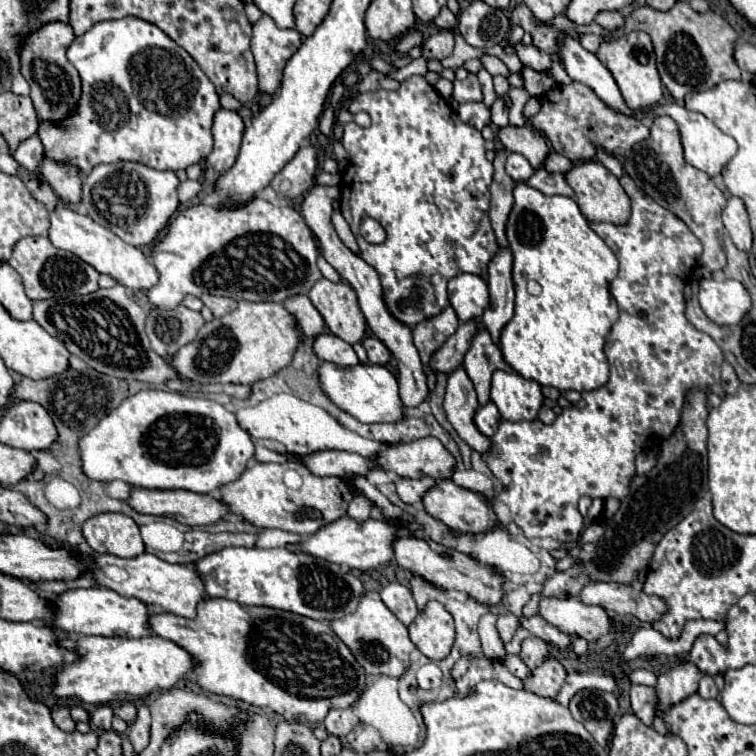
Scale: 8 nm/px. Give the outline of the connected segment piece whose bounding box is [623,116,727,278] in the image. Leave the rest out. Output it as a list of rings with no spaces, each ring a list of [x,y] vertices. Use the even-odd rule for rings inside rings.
[[[657,116],[651,126],[651,136],[647,140],[639,142],[633,150],[629,150],[625,154],[623,168],[645,196],[653,198],[657,204],[671,210],[701,240],[703,254],[697,260],[699,276],[711,278],[713,274],[721,272],[727,264],[725,248],[723,248],[725,230],[723,230],[723,222],[721,222],[721,212],[727,204],[727,198],[715,186],[715,182],[709,174],[703,174],[701,170],[697,170],[685,162],[679,128],[677,128],[675,120],[669,116]]]

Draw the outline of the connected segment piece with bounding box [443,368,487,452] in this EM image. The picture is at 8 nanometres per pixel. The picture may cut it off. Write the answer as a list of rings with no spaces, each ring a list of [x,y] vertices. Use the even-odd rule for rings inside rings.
[[[455,368],[447,380],[443,408],[459,438],[465,440],[473,450],[483,452],[487,450],[487,436],[479,434],[479,430],[475,430],[475,422],[471,422],[471,414],[475,414],[475,406],[479,406],[479,402],[473,382],[469,380],[463,368]]]

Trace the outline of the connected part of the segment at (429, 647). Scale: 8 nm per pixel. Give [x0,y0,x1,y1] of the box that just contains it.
[409,602,455,660]

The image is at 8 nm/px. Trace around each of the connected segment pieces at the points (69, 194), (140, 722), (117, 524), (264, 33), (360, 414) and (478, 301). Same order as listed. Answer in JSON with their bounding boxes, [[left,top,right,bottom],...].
[[41,158,81,204],[129,706,151,754],[83,514,145,558],[251,14,301,92],[317,362,403,424],[449,274,489,322]]

